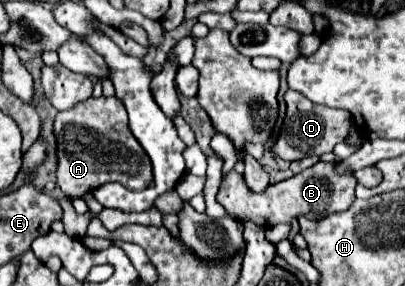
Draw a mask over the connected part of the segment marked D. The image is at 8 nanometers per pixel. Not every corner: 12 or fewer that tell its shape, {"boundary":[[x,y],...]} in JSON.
{"boundary":[[298,91],[274,153],[284,161],[322,155],[352,129],[344,109],[316,105]]}

